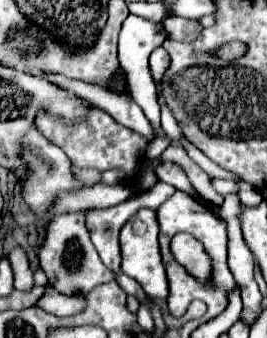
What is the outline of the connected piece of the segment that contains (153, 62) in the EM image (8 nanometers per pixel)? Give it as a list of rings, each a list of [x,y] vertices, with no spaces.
[[[157,47],[157,49],[151,53],[149,67],[151,67],[151,75],[153,75],[153,79],[155,79],[155,85],[157,85],[157,89],[161,89],[159,81],[163,79],[165,71],[169,69],[169,53],[167,53],[163,47]]]

